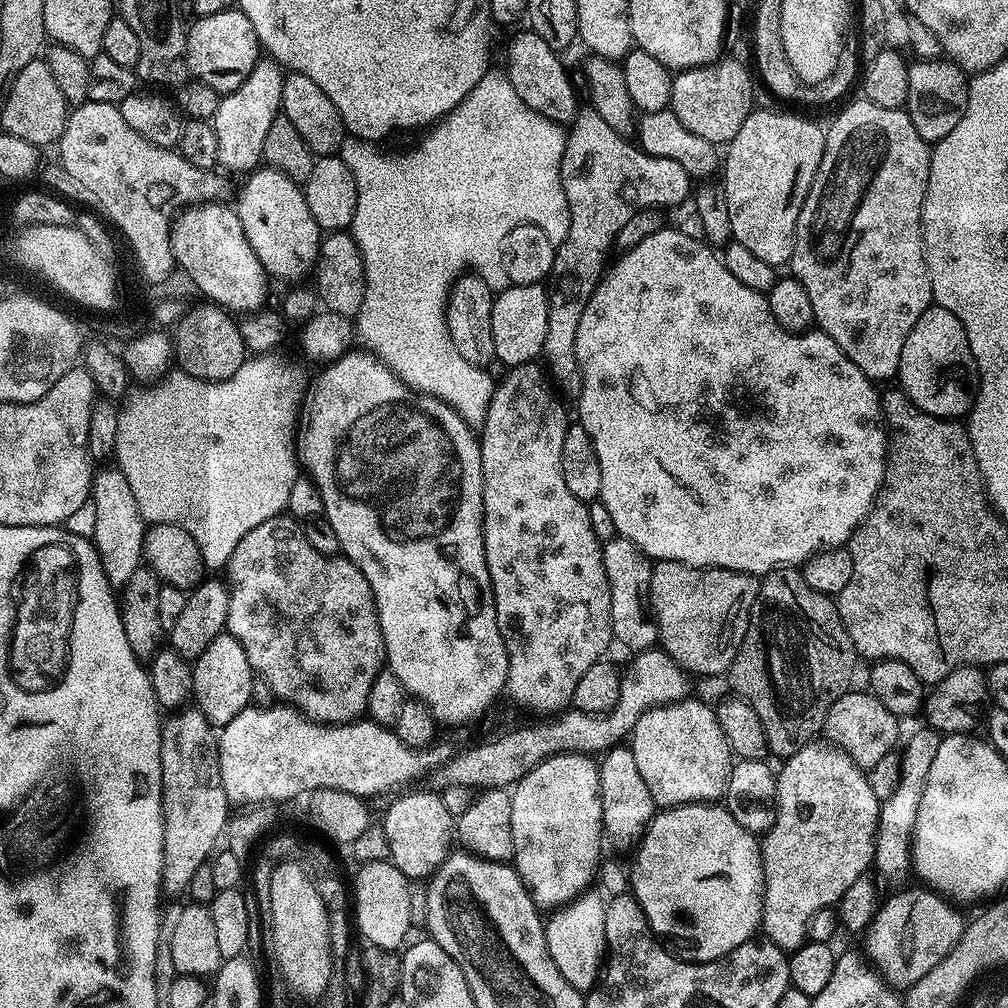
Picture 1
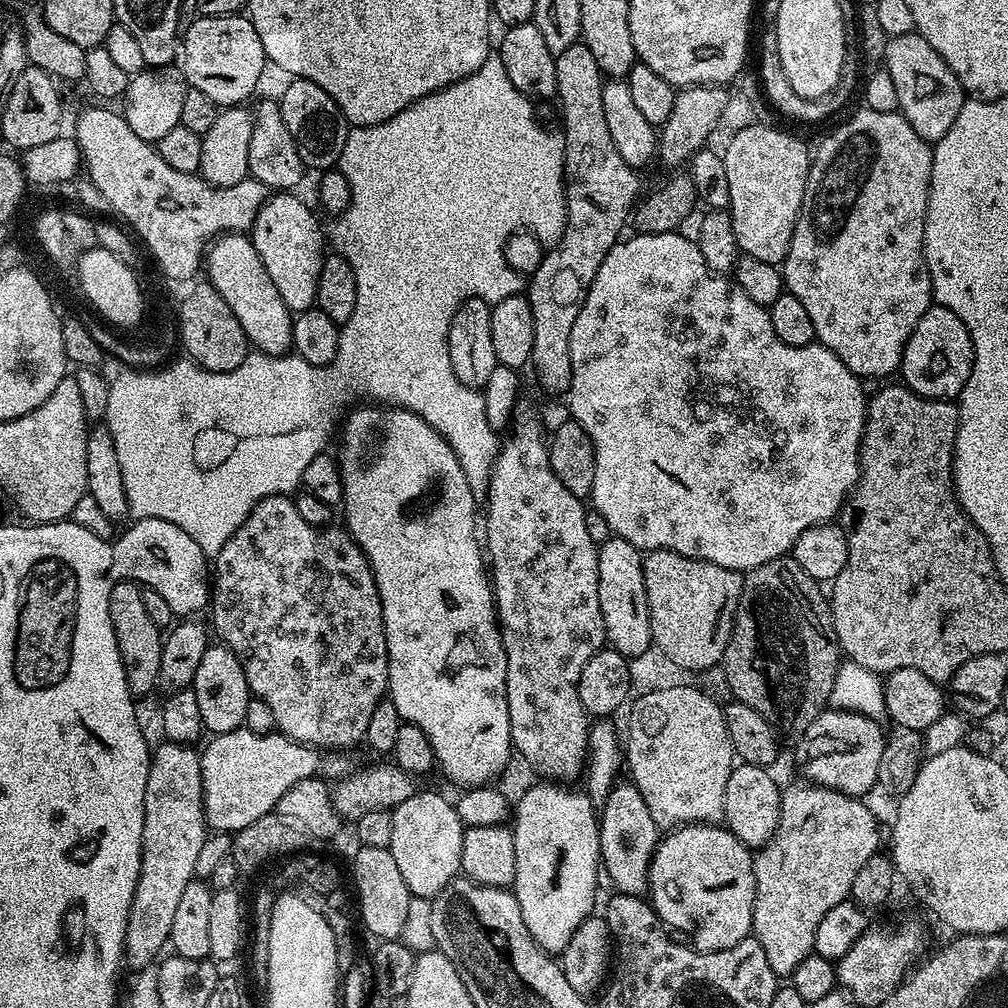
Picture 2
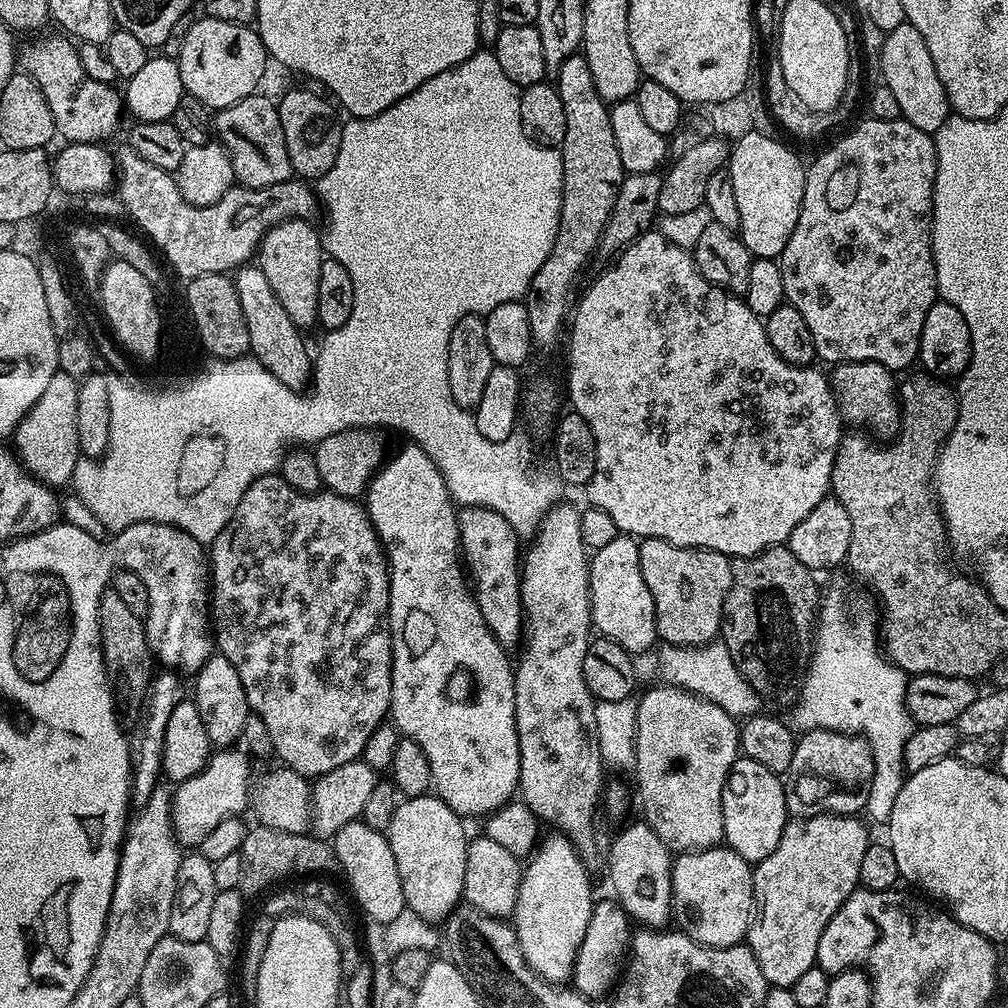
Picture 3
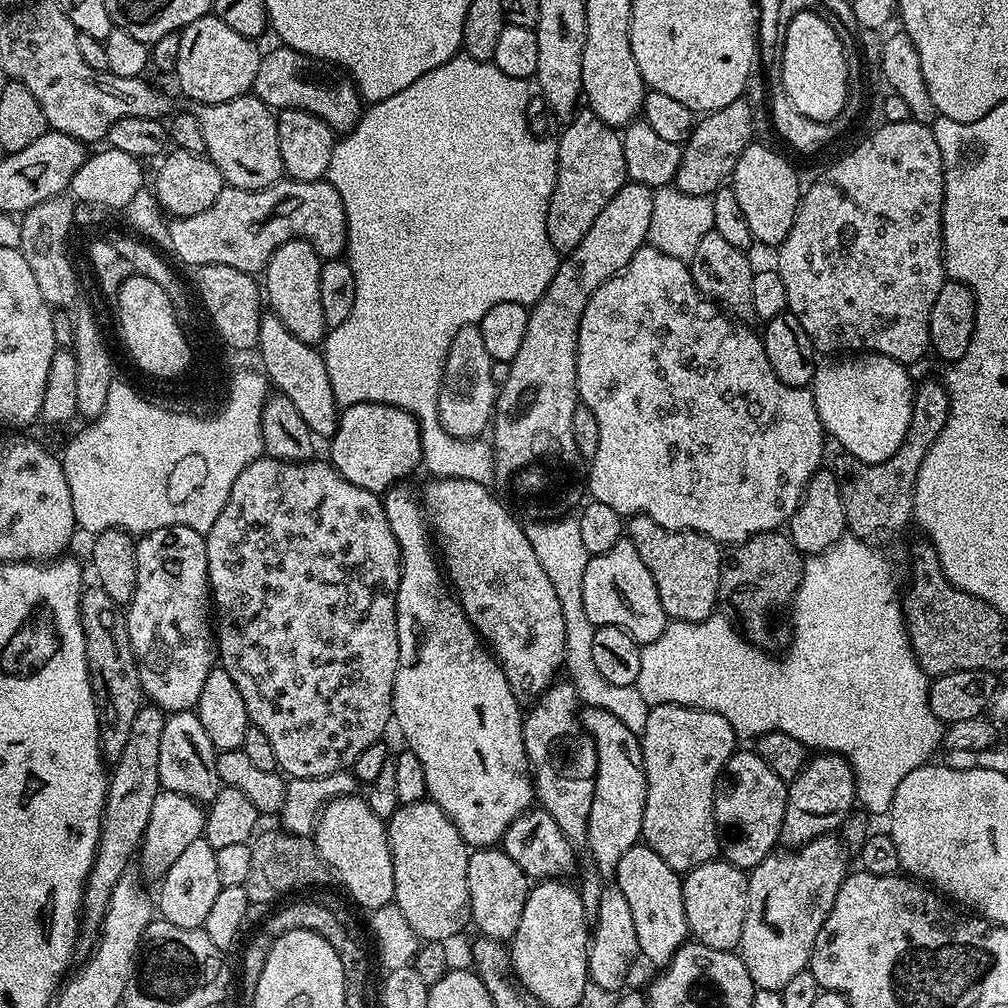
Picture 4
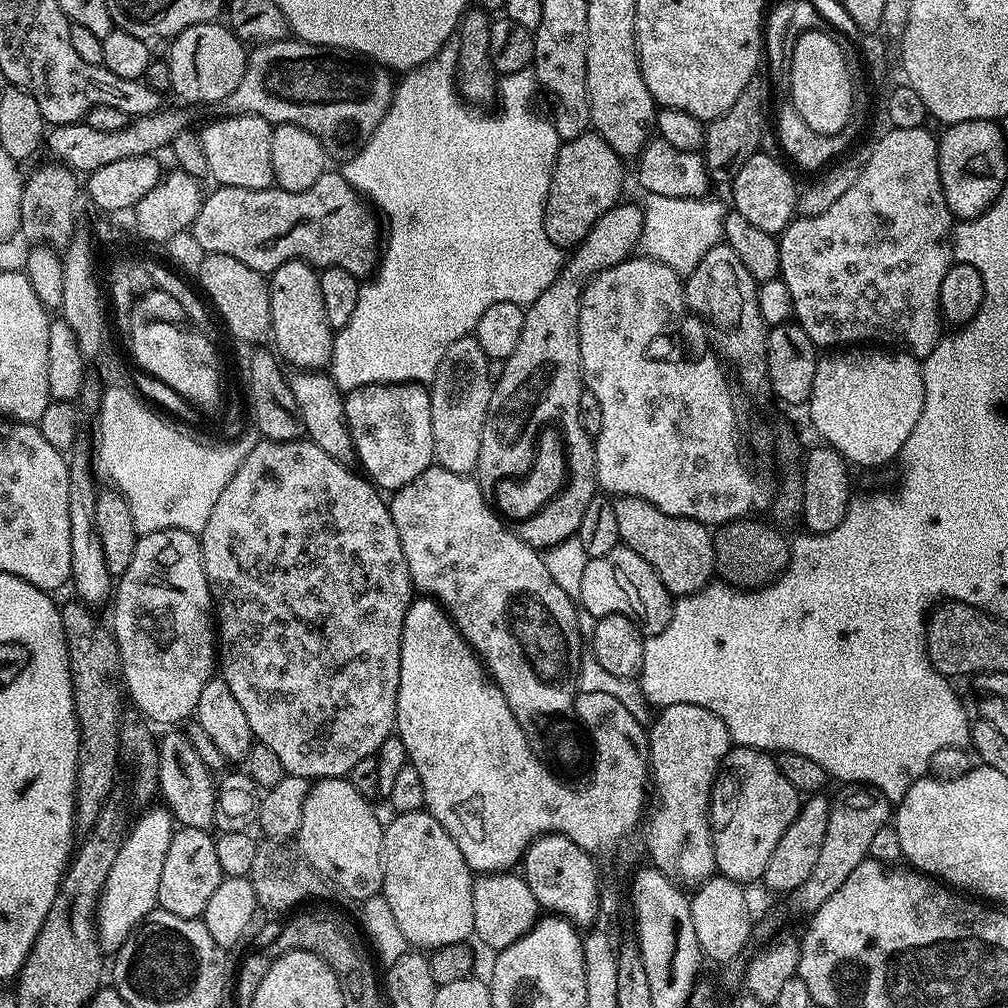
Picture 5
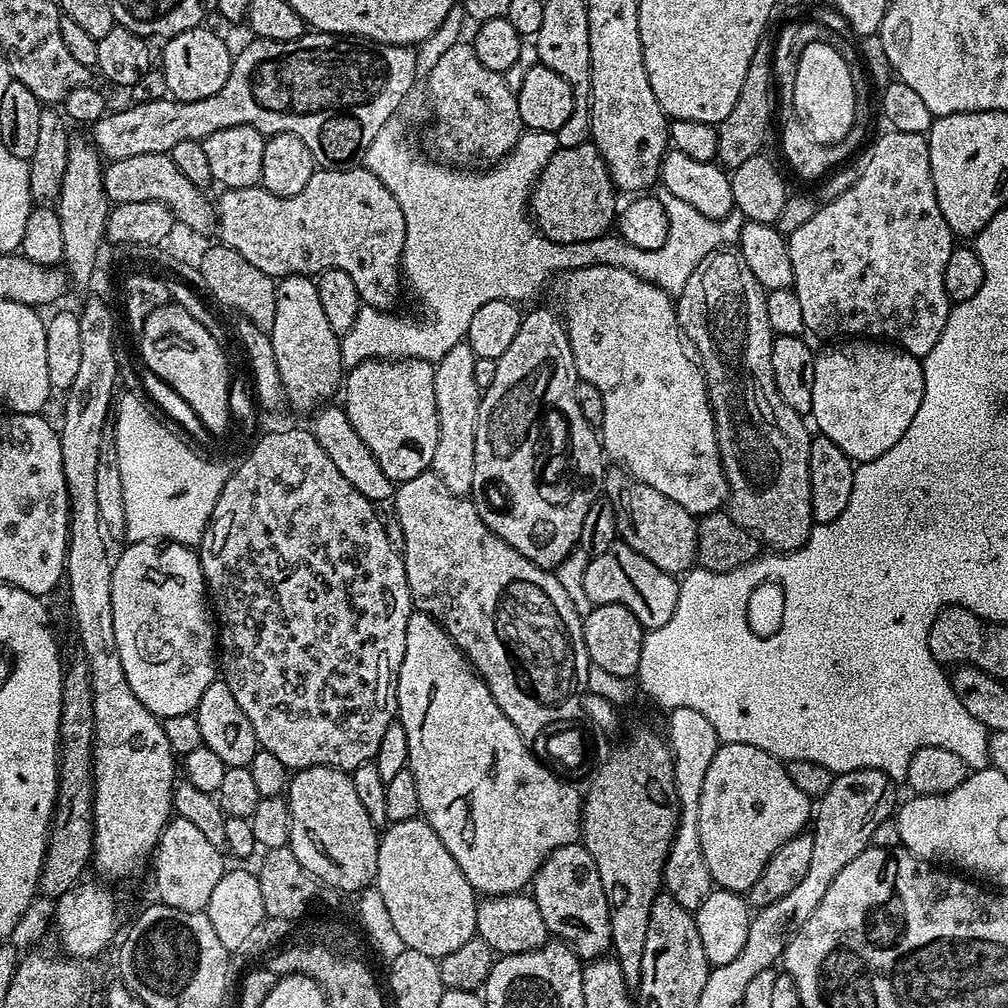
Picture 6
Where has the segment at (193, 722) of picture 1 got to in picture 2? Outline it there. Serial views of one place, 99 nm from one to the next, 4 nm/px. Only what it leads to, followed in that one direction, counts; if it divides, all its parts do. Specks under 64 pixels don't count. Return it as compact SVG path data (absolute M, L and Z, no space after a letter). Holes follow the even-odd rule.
M163 743L157 748L155 745L154 751L151 753L150 767L146 778L142 866L140 867L134 902L128 911L128 937L124 940L124 959L127 967L132 967L132 970L149 967L165 951L163 948L166 948L168 944L170 926L174 923L174 910L182 898L182 893L186 891L186 886L196 876L198 854L206 839L204 779L200 769L200 752L187 744Z

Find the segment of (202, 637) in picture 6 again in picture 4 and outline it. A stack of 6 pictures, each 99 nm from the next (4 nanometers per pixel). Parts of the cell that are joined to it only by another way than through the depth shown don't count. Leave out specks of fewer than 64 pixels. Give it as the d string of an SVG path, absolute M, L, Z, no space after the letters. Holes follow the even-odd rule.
M180 525L147 532L137 541L136 561L138 582L134 598L127 605L125 620L139 666L140 684L145 697L165 713L189 711L195 707L202 685L215 667L218 650L212 623L205 537L201 532Z

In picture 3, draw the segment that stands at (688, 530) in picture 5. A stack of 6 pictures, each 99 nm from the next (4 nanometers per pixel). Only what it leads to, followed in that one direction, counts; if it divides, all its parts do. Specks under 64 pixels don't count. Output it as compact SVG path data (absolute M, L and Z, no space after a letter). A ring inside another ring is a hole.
M643 537L639 541L638 562L642 566L642 578L646 578L646 586L650 589L650 598L654 598L654 614L656 615L656 634L665 645L673 648L697 648L703 644L713 643L721 635L724 623L724 599L732 585L732 560L721 552L715 552L709 548L687 548L686 546L674 546L662 538Z

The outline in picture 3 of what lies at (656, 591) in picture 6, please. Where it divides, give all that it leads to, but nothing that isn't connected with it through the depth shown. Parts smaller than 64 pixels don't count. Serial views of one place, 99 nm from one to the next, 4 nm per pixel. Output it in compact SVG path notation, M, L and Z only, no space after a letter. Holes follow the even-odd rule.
M617 534L614 542L591 553L588 565L593 629L603 639L618 642L622 650L633 654L650 651L652 643L658 640L654 598L650 598L646 578L642 578L642 566L638 562L639 549L637 537Z

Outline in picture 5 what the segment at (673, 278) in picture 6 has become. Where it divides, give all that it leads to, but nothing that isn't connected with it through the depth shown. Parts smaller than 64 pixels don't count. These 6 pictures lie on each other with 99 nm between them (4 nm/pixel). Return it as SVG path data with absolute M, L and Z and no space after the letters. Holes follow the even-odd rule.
M647 193L644 214L644 232L640 236L639 251L649 260L657 260L670 266L686 278L710 254L715 244L724 239L724 220L729 209L713 198L666 198L666 194Z

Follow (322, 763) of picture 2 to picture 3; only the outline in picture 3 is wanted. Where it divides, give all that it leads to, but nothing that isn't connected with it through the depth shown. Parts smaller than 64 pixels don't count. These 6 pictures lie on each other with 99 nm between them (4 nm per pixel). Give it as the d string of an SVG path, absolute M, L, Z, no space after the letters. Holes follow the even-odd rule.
M236 750L213 751L208 765L198 775L175 785L172 792L172 831L181 845L198 846L206 834L218 826L218 822L240 816L243 808L245 811L249 807L250 781L253 779L252 768L248 765L249 757L243 751L232 751Z

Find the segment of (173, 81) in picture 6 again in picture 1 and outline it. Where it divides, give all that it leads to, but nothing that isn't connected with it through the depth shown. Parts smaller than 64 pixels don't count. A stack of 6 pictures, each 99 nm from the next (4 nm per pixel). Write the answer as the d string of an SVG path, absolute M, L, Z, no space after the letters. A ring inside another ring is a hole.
M235 6L225 12L193 19L187 34L189 73L221 94L238 90L262 56L260 39L254 34L250 18Z

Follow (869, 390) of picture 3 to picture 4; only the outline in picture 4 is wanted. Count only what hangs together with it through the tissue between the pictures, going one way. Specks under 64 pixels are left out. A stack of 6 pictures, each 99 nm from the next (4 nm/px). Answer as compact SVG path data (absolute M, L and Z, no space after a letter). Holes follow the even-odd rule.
M856 350L851 354L840 354L817 363L816 373L810 385L814 398L814 406L818 410L818 418L822 422L825 433L832 436L844 447L847 455L858 458L867 464L886 462L902 446L908 433L912 417L912 397L914 395L914 379L905 365L898 363L881 352Z

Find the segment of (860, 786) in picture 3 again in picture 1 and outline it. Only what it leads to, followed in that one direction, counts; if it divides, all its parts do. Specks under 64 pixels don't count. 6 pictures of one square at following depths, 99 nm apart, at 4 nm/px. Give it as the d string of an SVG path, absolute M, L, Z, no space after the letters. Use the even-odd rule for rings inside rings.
M849 690L830 706L830 710L824 719L822 736L829 745L835 746L845 752L852 761L862 769L873 768L887 752L897 747L896 739L900 736L901 721L871 691L856 692Z

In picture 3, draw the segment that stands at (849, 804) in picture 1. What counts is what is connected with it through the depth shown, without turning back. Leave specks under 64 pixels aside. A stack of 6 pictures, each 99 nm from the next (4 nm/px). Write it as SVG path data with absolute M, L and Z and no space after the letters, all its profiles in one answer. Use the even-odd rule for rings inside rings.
M831 812L821 816L805 816L803 818L789 819L782 830L782 838L778 838L778 846L774 846L774 854L766 854L753 867L752 870L752 899L754 901L754 915L751 924L748 925L748 934L746 943L748 948L758 958L758 966L762 966L762 974L766 982L774 988L791 988L794 982L798 982L798 977L806 970L817 967L816 955L818 954L818 942L826 930L826 926L832 920L840 915L840 907L847 902L850 894L857 891L860 884L860 871L862 870L862 854L866 854L870 837L868 837L868 828L856 816L833 816Z

